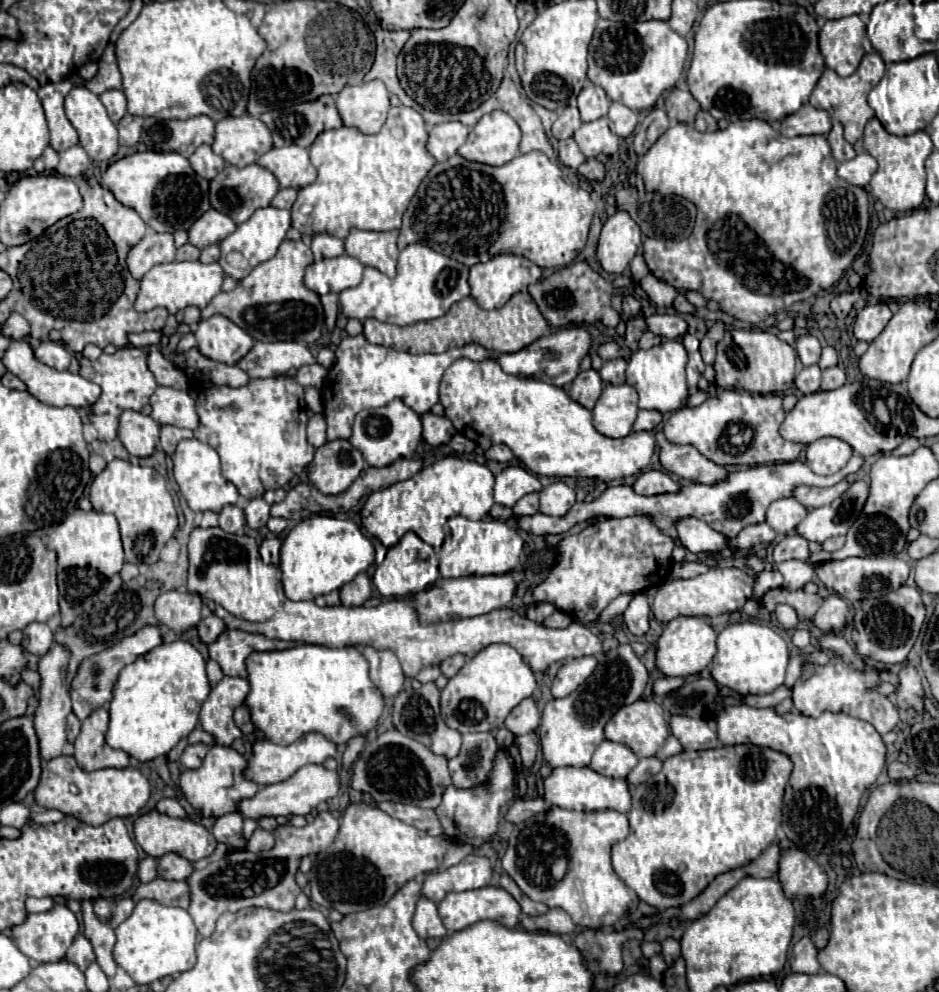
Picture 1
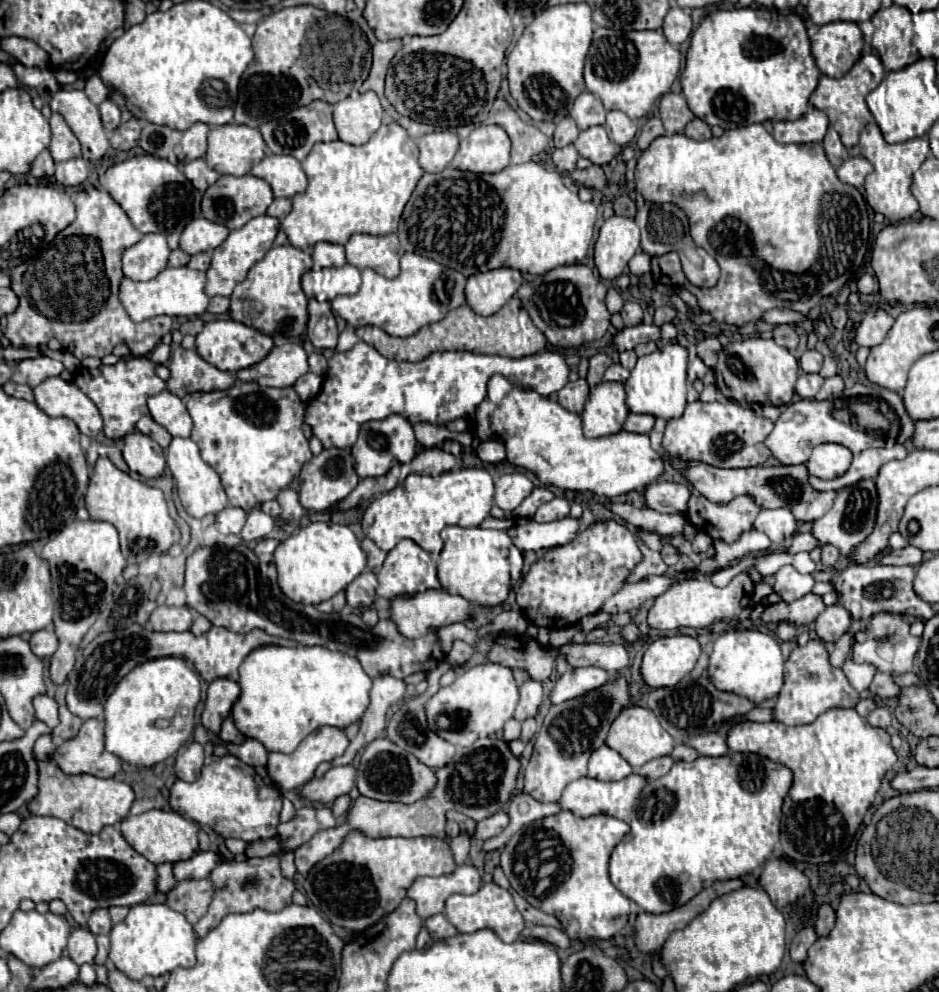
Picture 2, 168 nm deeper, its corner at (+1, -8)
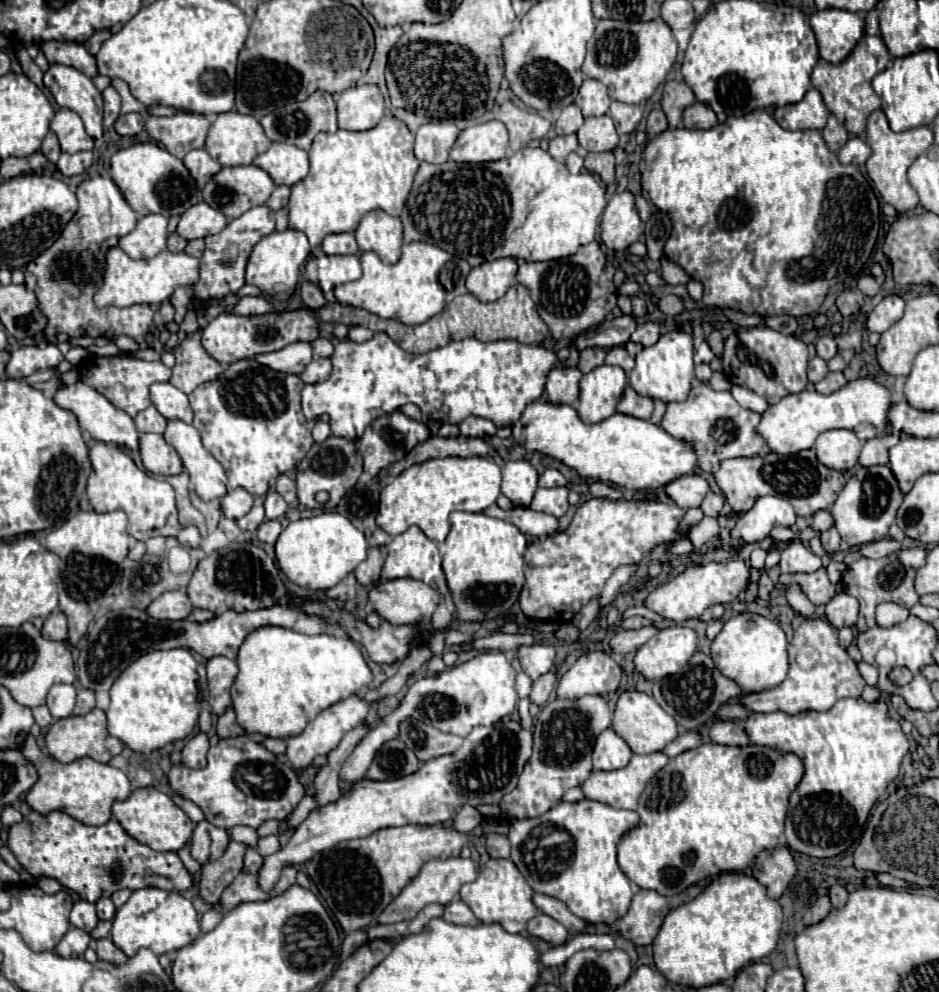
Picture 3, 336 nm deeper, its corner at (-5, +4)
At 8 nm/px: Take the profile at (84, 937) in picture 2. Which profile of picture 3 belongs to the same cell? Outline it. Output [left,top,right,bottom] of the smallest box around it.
[71,900,99,932]

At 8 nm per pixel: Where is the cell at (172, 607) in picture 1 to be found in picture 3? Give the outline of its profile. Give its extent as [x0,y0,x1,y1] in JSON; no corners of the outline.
[147,590,193,620]

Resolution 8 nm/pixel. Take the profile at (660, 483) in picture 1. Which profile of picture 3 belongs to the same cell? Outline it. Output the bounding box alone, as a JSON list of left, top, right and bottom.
[665,474,709,510]

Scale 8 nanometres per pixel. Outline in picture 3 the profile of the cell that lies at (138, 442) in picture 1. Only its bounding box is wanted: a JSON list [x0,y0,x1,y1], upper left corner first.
[139,434,183,476]

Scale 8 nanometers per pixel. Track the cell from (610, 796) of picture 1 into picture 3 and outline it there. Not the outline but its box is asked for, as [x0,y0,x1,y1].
[581,752,671,810]

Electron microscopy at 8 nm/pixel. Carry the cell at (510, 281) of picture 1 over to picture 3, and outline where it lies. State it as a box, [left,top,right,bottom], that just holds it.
[467,258,517,302]

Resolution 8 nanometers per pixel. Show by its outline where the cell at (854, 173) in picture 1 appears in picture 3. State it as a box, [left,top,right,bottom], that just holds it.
[839,138,871,166]

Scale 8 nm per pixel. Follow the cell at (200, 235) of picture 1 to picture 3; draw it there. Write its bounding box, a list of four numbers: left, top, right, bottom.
[177,202,227,240]

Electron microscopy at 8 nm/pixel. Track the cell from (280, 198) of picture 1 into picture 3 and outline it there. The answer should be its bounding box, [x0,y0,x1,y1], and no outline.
[267,186,291,212]

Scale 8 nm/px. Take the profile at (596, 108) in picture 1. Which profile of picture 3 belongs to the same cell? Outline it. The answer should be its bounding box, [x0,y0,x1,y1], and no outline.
[575,78,611,118]

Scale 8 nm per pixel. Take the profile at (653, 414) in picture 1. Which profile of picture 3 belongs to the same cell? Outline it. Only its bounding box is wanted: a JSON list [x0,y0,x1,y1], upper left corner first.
[617,386,653,420]

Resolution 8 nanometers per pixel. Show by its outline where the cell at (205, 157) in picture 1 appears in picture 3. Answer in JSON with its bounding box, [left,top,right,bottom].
[183,150,221,190]

